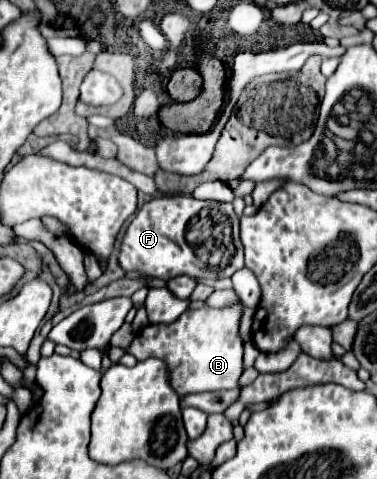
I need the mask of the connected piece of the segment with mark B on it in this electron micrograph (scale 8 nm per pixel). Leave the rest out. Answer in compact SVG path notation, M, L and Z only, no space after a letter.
M243 304L187 310L173 324L145 326L133 340L129 352L137 360L161 358L171 372L171 386L177 390L179 398L197 392L239 388L243 374L243 340L239 338L241 314Z

